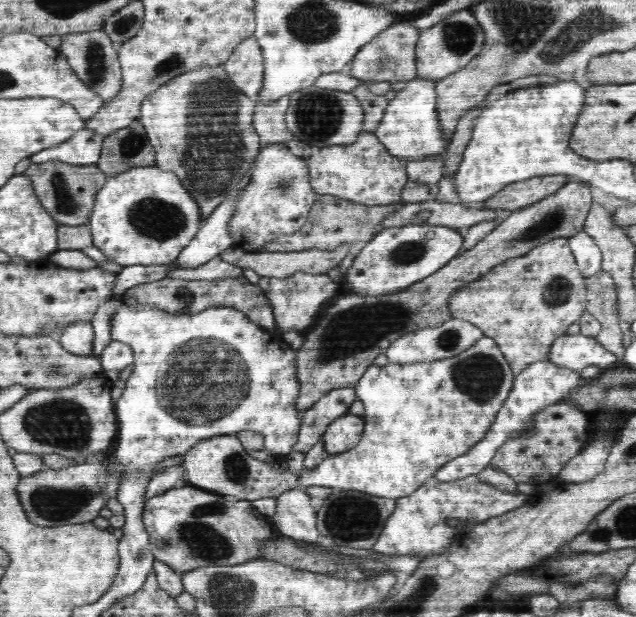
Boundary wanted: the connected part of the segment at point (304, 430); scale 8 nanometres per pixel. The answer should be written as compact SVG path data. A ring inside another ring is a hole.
M345 386L332 389L320 397L303 412L298 429L298 440L293 444L292 451L305 453L310 450L312 445L322 439L334 419L349 413L349 408L355 399L354 388Z

